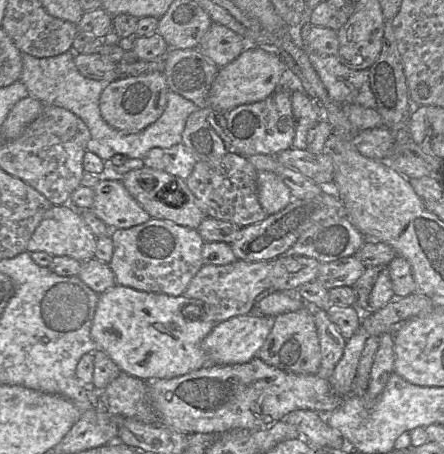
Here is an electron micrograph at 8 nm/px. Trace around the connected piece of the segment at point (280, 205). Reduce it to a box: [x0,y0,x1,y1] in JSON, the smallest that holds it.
[257,171,293,215]

